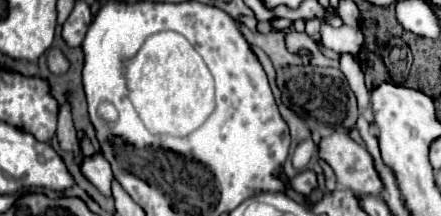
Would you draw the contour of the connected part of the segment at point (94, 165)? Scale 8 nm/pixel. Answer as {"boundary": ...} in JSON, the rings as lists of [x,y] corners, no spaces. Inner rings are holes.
{"boundary":[[[93,155],[89,159],[83,159],[81,173],[105,195],[111,197],[111,181],[113,181],[113,171],[109,161],[103,155]]]}

